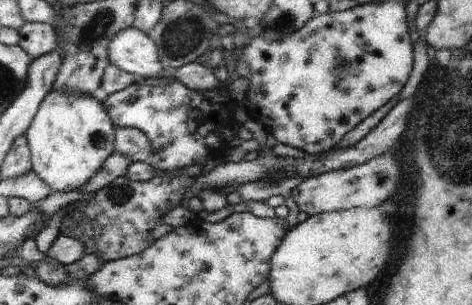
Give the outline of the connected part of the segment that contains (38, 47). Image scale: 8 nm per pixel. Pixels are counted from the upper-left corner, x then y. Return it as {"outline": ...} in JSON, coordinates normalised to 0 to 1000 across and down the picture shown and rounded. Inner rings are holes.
{"outline":[[[55,72],[40,98],[38,144],[66,187],[91,187],[121,154],[121,102],[95,72]]]}

